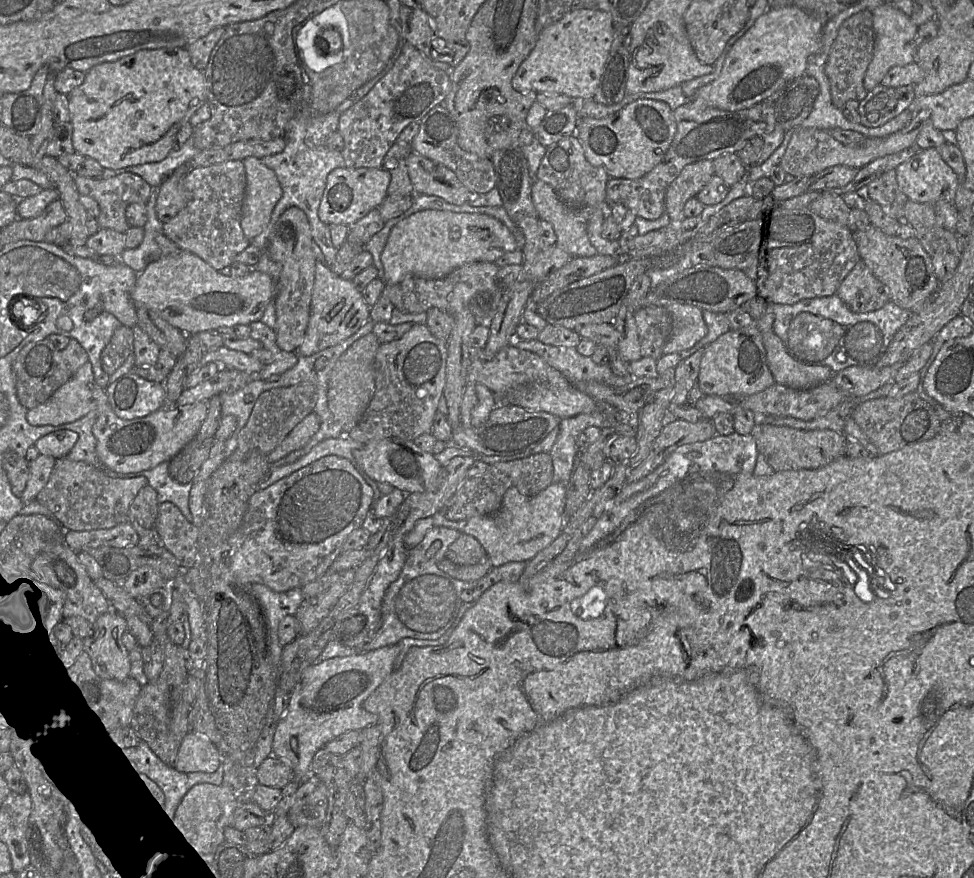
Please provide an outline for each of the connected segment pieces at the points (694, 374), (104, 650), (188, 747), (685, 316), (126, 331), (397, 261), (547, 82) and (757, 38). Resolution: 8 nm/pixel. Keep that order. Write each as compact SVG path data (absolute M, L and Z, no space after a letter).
M704 349L696 351L675 367L674 369L674 393L672 404L686 405L687 397L692 388L697 384L700 370L700 362Z
M114 610L100 615L92 625L92 635L83 639L83 651L87 653L90 658L92 669L95 674L101 678L114 679L123 681L129 677L131 662L129 660L129 652L122 643L122 635L127 631L126 619L116 613Z
M189 732L180 745L174 767L182 773L213 773L221 764L219 749L203 734Z
M679 303L669 304L665 308L672 318L672 331L663 346L663 355L689 349L707 334L701 309Z
M121 325L118 327L101 354L103 370L113 374L134 352L133 328Z
M447 210L417 211L392 229L380 259L386 284L396 284L408 276L439 279L470 262L495 262L507 252L517 250L510 230L498 219L481 213Z
M575 6L542 30L535 47L512 79L518 91L564 94L574 101L592 100L615 37L610 13L595 6Z
M796 6L768 8L748 31L738 39L728 52L720 76L698 89L692 98L694 103L725 111L750 108L767 99L776 90L783 90L788 83L806 73L809 59L821 48L823 24L806 11Z

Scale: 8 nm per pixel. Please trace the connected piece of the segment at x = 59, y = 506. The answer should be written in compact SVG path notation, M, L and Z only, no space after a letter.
M62 457L56 459L50 478L36 500L52 512L64 530L111 529L121 522L129 522L129 507L145 485L145 477L113 478L90 464Z

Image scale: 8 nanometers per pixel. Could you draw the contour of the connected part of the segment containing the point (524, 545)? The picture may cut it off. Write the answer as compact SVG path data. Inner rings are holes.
M552 483L533 496L522 495L515 487L510 487L497 512L468 519L463 533L480 542L493 567L513 561L527 562L550 545L563 530L565 498L566 485L562 483Z

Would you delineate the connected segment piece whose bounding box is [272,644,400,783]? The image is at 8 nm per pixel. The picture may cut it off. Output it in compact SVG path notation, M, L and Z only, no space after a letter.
M398 644L315 662L307 667L289 696L285 714L276 725L272 756L289 766L294 779L302 783L311 775L316 752L328 742L349 731L378 725L378 717L363 707L367 698L393 672L400 652Z

